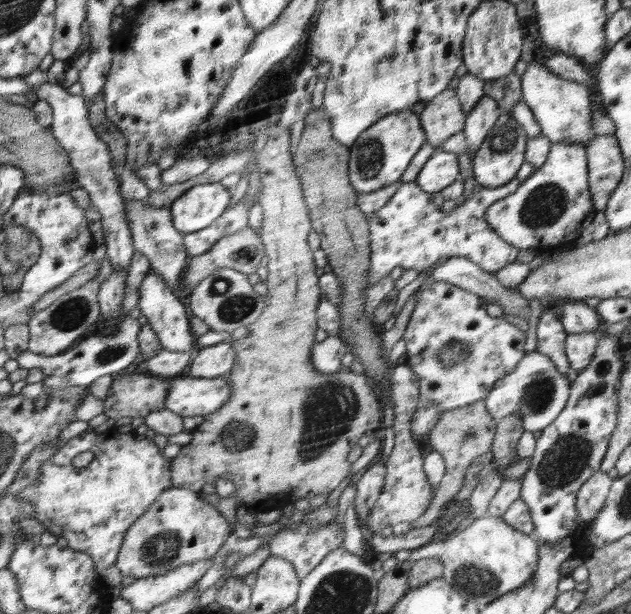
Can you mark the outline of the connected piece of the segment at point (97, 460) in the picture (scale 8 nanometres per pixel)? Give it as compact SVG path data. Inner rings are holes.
M108 425L97 434L84 432L69 440L53 460L45 462L37 484L23 490L17 499L33 501L37 505L37 518L49 527L49 532L58 538L66 538L70 548L87 552L95 560L97 572L105 572L120 562L125 536L133 524L147 514L169 488L173 488L173 466L174 459L165 457L154 439L139 440L135 434L121 434L116 426ZM83 452L93 452L94 460L86 467L73 466L73 460Z

